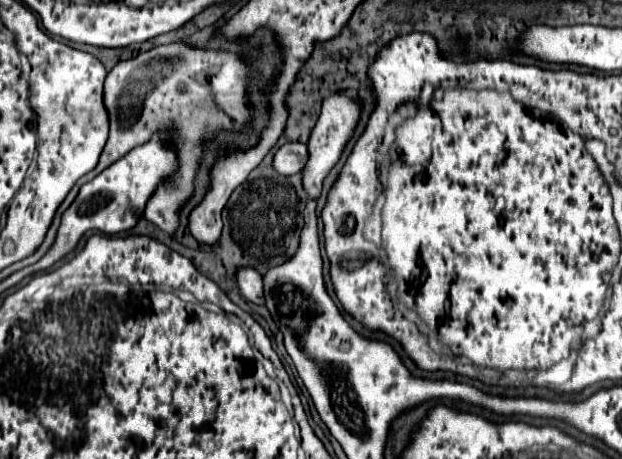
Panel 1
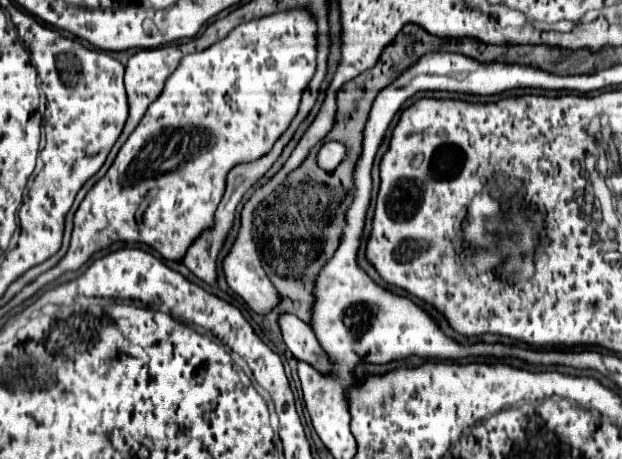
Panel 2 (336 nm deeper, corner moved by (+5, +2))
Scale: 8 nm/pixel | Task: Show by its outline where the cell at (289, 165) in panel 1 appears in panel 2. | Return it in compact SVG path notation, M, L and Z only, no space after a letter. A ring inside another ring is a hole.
M329 141L321 147L321 151L317 155L317 163L325 171L333 171L345 157L347 157L347 145L343 145L339 141Z

